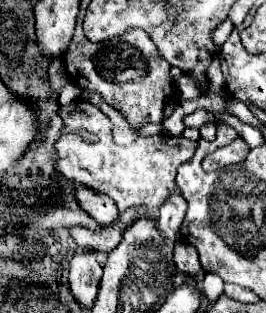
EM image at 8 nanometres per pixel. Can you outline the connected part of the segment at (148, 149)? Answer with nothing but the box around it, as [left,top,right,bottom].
[56,101,196,211]

